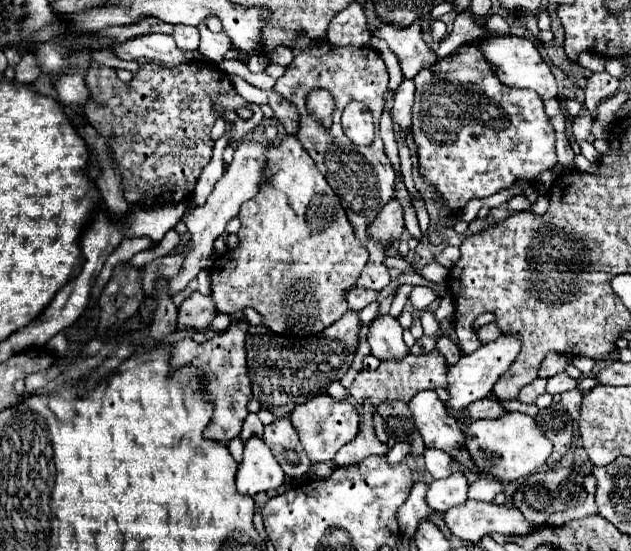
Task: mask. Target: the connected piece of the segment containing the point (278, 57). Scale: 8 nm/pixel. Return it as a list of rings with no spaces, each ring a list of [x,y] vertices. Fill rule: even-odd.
[[[279,46],[277,49],[275,49],[275,51],[268,53],[267,57],[269,62],[277,63],[285,67],[292,62],[294,55],[292,50],[288,47]]]

